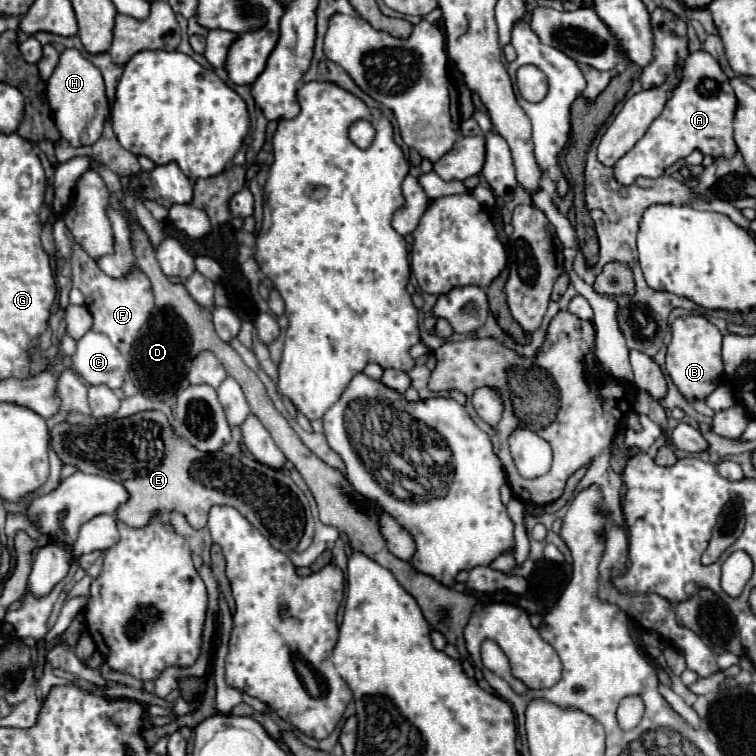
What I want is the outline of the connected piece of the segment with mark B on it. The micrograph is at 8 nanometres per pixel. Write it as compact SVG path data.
M680 316L672 324L672 340L666 352L666 372L686 400L704 400L724 380L724 366L720 358L722 334L704 316Z

